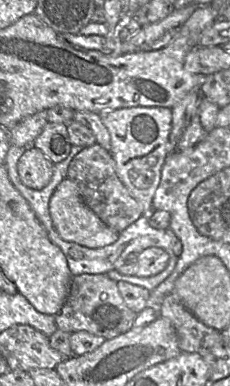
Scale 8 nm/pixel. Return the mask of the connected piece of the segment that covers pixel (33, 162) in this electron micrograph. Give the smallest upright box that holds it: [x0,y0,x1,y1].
[17,147,55,190]

